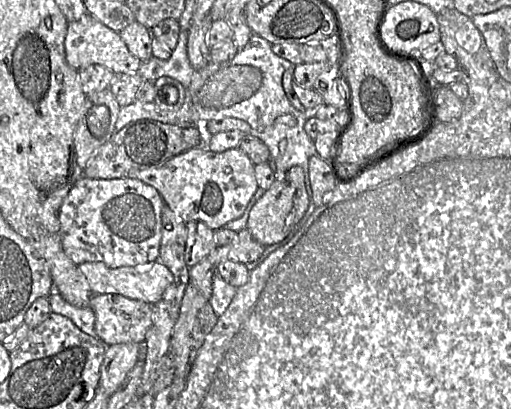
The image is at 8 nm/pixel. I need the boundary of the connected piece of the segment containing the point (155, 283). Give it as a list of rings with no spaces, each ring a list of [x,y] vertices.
[[[159,261],[150,266],[110,268],[103,262],[86,262],[78,266],[86,278],[92,295],[120,294],[130,299],[143,301],[151,305],[156,304],[172,282],[172,274]]]

